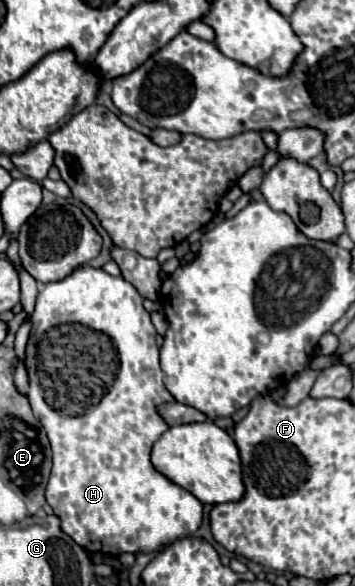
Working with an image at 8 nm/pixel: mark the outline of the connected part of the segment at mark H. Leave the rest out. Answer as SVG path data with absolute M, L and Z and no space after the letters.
M81 266L67 278L45 284L37 294L33 310L25 366L31 382L29 402L53 450L47 504L59 516L61 530L67 536L87 552L121 556L125 552L151 554L199 530L203 504L191 492L163 476L151 462L153 444L171 428L157 408L175 402L175 398L163 384L157 330L149 312L143 308L143 298L129 282L101 268Z

